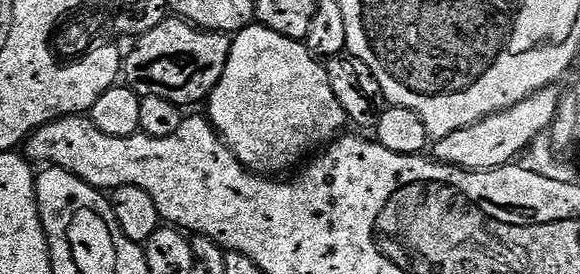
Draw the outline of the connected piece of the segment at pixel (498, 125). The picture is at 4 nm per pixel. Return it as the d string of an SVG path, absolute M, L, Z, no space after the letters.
M555 85L547 86L537 94L514 104L509 110L500 110L474 123L473 126L458 128L458 132L450 132L450 136L435 139L430 150L431 157L447 166L461 166L464 170L493 170L509 165L513 160L519 159L516 157L540 133L543 135L555 120L555 112L562 95L561 91L556 89Z

